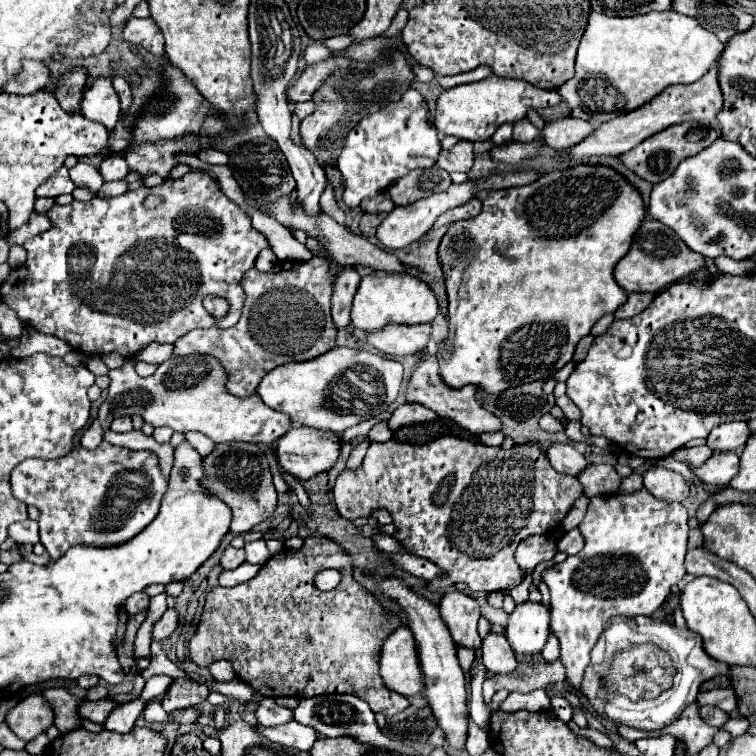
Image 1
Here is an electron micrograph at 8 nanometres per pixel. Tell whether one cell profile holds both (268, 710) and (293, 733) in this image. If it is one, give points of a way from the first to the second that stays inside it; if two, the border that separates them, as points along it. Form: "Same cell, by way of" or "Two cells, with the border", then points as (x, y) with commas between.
Two cells, with the border (259, 725), (264, 727), (282, 726), (283, 724), (288, 724), (290, 721), (293, 721), (294, 719)

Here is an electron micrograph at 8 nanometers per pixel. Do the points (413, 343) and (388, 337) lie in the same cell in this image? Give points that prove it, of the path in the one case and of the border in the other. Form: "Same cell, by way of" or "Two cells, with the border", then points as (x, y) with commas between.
Same cell, by way of (401, 342)

